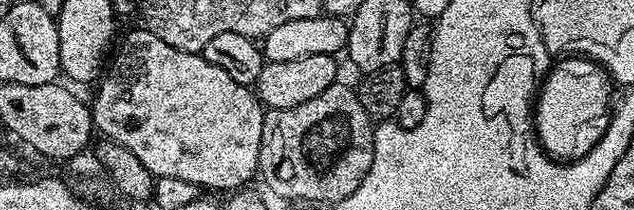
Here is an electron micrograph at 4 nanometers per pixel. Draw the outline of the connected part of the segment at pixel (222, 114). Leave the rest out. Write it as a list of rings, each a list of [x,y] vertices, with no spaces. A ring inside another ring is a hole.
[[[138,26],[119,44],[119,53],[110,61],[105,75],[98,81],[99,93],[95,96],[95,104],[90,105],[93,124],[96,129],[104,132],[103,136],[123,145],[140,159],[140,162],[151,172],[153,177],[168,176],[169,178],[185,178],[185,182],[193,182],[200,189],[227,188],[226,190],[239,190],[251,179],[256,179],[259,170],[259,151],[261,150],[261,126],[263,125],[263,113],[265,111],[259,102],[258,95],[248,85],[233,82],[225,70],[213,66],[205,57],[197,52],[186,52],[169,46],[169,42],[161,42],[157,34],[153,34],[146,26]]]

